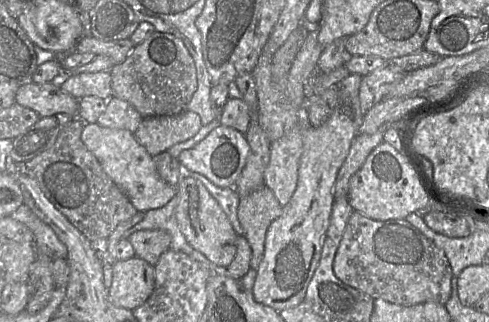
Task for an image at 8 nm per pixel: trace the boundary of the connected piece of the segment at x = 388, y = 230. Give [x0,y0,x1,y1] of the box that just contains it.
[333,211,453,306]

